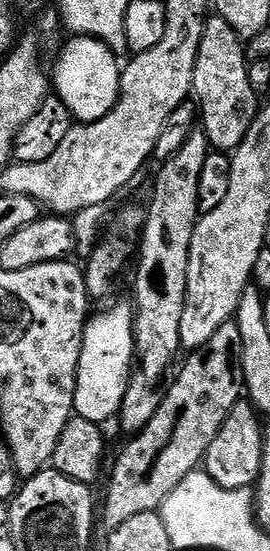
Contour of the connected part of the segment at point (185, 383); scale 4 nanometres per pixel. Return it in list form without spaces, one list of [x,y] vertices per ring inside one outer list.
[[[231,321],[220,325],[203,347],[185,357],[186,364],[177,368],[176,378],[167,386],[160,409],[156,409],[156,417],[127,442],[130,444],[119,453],[110,471],[106,504],[100,507],[103,532],[120,529],[124,521],[140,513],[158,511],[172,489],[188,473],[199,470],[208,453],[208,445],[212,445],[216,433],[220,433],[220,425],[224,425],[224,417],[228,417],[232,405],[243,398],[244,369],[238,323]]]

